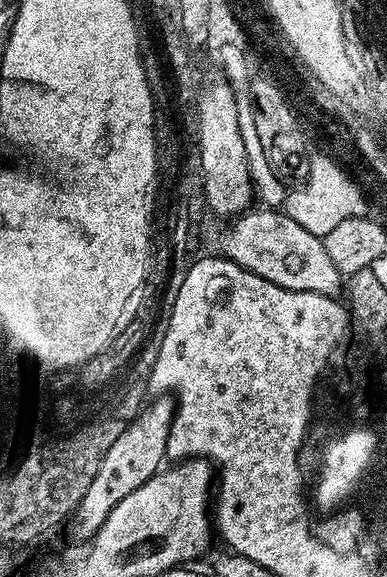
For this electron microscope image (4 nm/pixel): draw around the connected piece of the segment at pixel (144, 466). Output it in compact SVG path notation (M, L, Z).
M160 394L150 400L143 405L134 419L128 421L128 426L115 439L110 450L106 451L104 461L98 466L87 494L78 502L76 511L71 514L72 532L78 539L84 540L80 542L91 541L102 522L110 518L110 510L114 510L114 506L118 506L118 502L122 502L126 494L134 494L134 490L138 490L142 482L161 471L165 463L168 454L166 442L172 419L176 417L176 401L168 394Z

